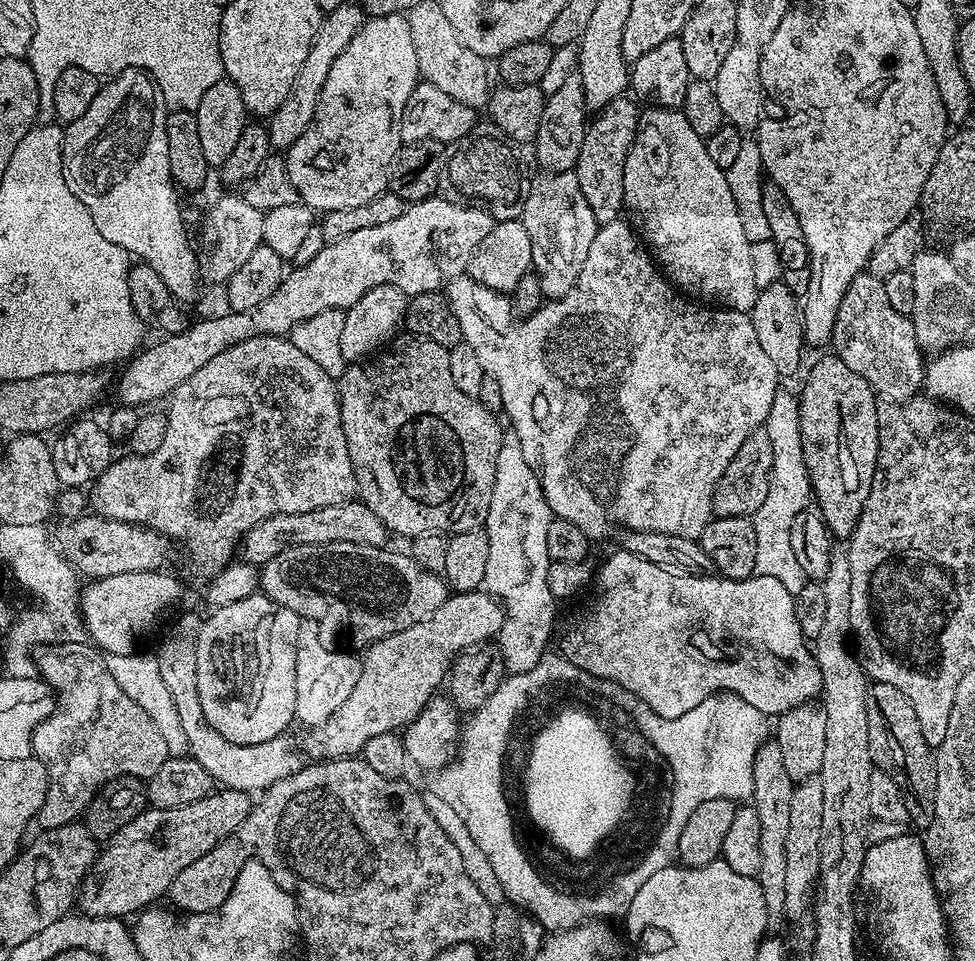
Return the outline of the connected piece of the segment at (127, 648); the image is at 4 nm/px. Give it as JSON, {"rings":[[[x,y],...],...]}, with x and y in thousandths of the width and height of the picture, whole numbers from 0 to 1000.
{"rings":[[[172,593],[117,597],[104,604],[94,604],[85,613],[82,635],[86,643],[88,662],[104,680],[133,683],[141,677],[144,665],[184,626],[189,612]]]}

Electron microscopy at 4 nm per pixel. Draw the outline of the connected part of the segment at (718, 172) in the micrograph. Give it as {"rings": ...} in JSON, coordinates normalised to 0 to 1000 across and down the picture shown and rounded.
{"rings":[[[665,110],[655,122],[652,146],[642,164],[640,215],[648,220],[647,228],[669,270],[701,307],[726,318],[770,326],[777,303],[769,273],[771,253],[765,248],[765,239],[761,239],[761,227],[757,227],[757,214],[753,214],[744,178],[732,171],[725,159],[723,143],[712,139],[701,116]]]}

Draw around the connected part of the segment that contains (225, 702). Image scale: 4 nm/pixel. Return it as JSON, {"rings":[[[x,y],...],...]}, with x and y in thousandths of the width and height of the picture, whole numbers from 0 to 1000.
{"rings":[[[259,618],[244,626],[236,626],[236,631],[223,633],[216,639],[218,641],[214,645],[210,644],[206,648],[203,672],[201,673],[203,681],[203,730],[207,730],[207,743],[211,747],[211,751],[216,758],[224,760],[224,764],[228,764],[228,768],[241,774],[277,772],[277,768],[292,765],[296,761],[295,752],[301,752],[304,749],[304,736],[302,735],[302,726],[304,725],[304,671],[306,669],[304,652],[310,649],[309,641],[270,618]]]}

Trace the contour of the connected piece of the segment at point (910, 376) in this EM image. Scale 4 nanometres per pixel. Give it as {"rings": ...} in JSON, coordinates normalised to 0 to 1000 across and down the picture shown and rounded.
{"rings":[[[889,281],[881,283],[872,293],[868,306],[864,306],[851,362],[859,374],[868,377],[868,381],[872,381],[872,385],[876,385],[876,389],[884,389],[884,393],[888,393],[888,398],[892,398],[892,402],[898,407],[903,416],[927,420],[947,405],[950,370],[944,357],[939,355],[934,332],[921,327],[921,323],[917,323],[917,318],[913,318],[913,309],[909,306],[907,293],[896,289]]]}

